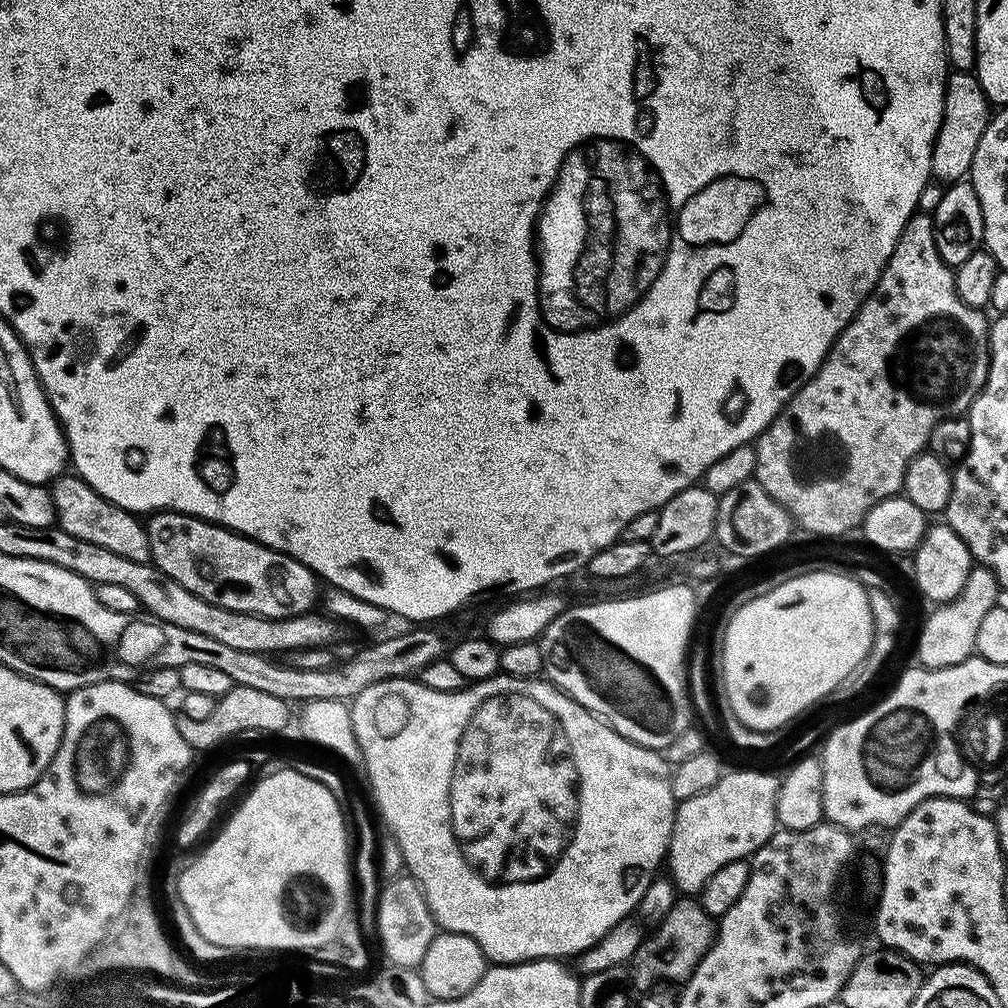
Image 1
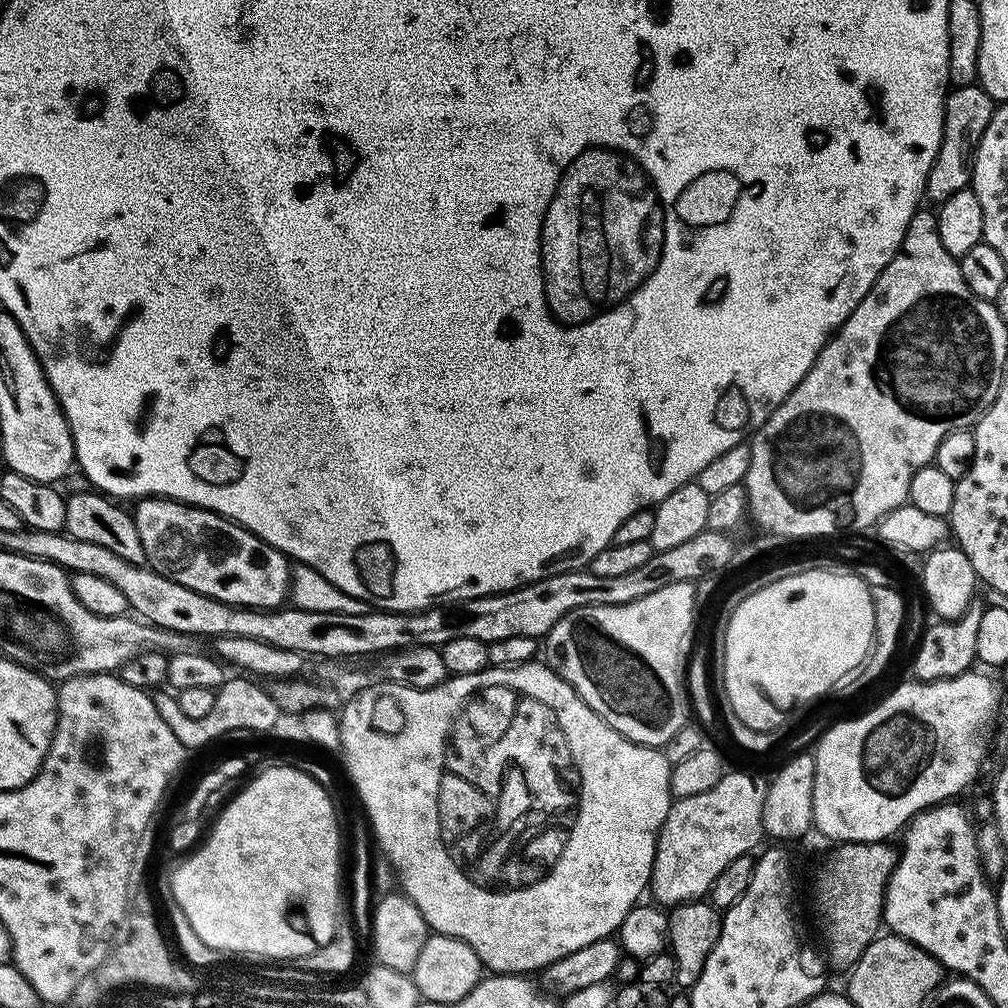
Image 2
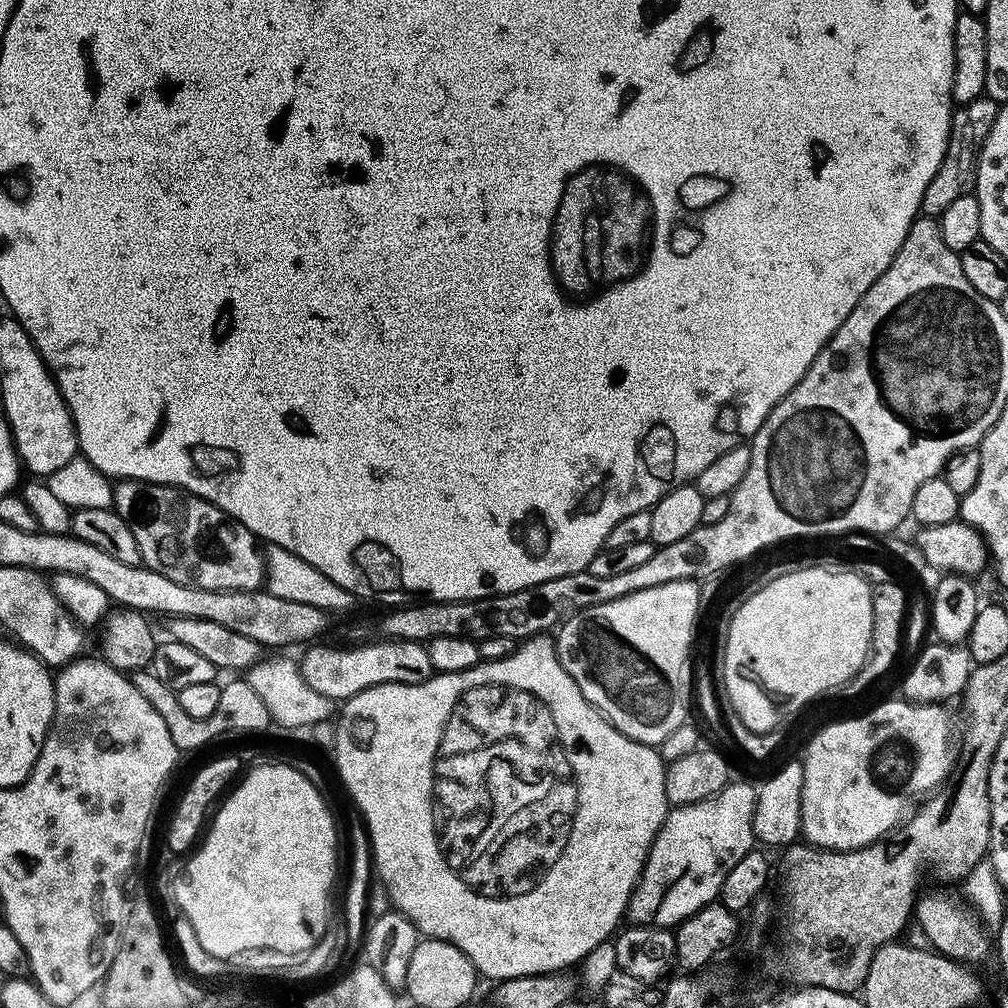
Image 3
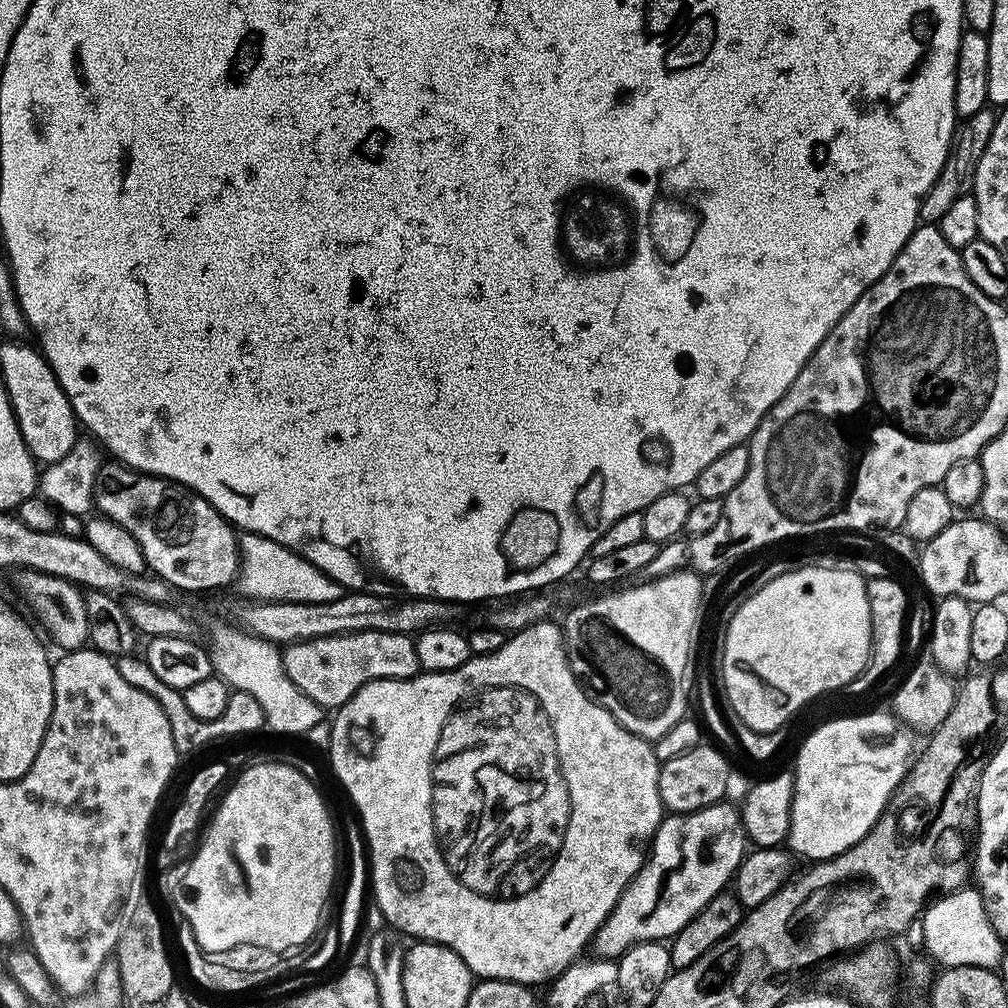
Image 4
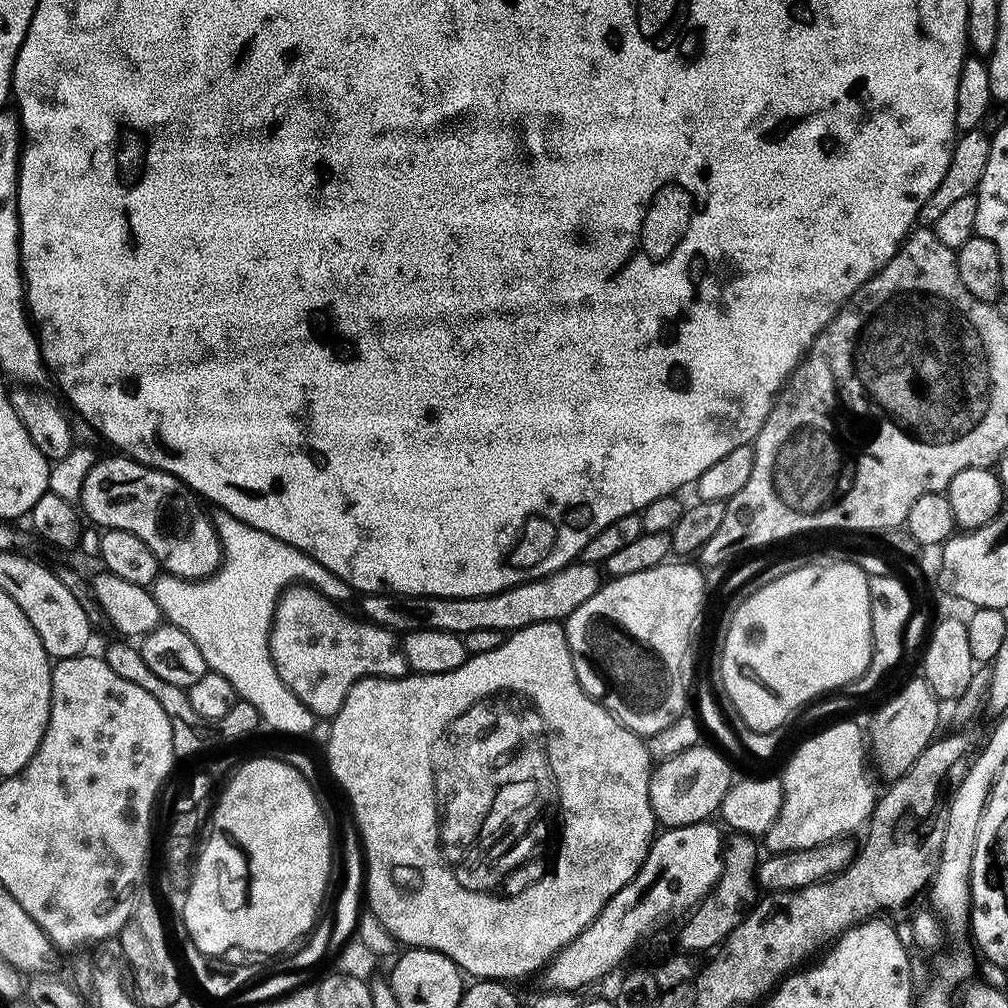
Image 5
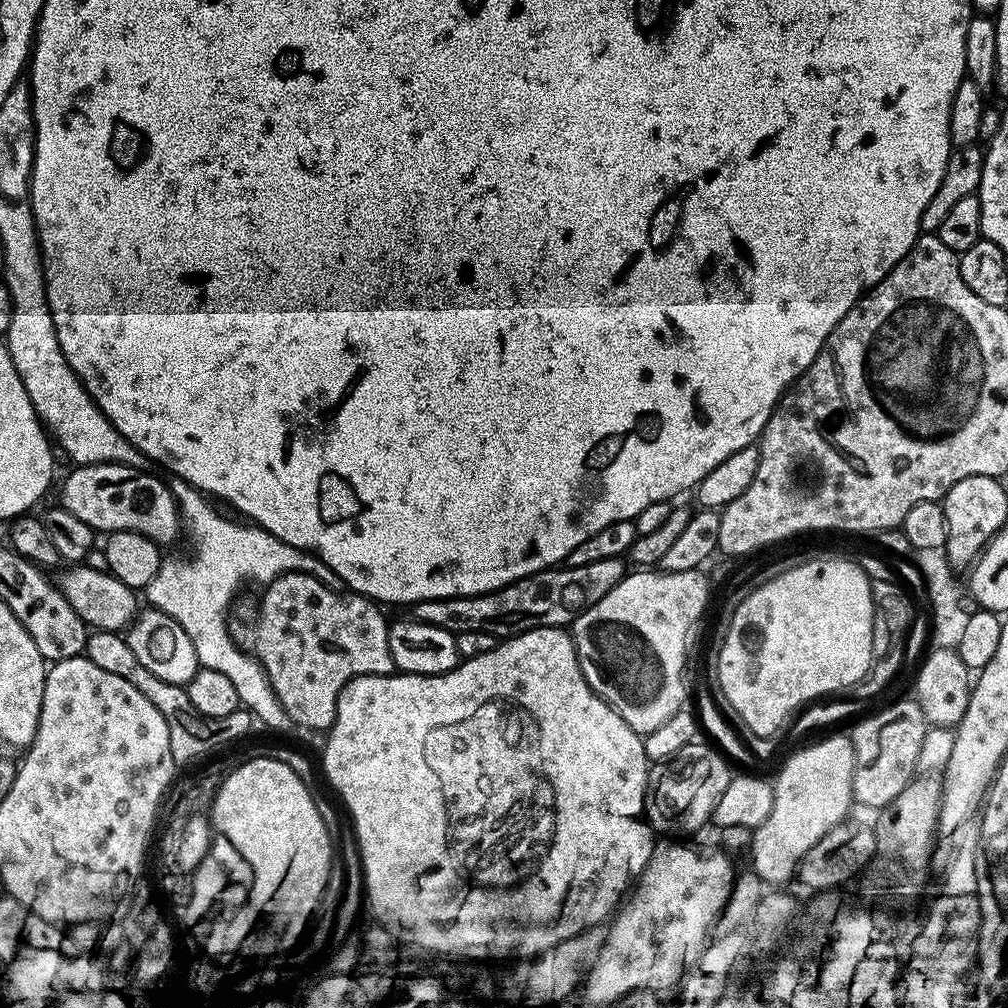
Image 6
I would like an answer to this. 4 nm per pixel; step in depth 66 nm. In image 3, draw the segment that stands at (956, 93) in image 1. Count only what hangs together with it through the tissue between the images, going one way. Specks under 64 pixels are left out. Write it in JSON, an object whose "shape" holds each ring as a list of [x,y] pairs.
{"shape":[[[991,98],[975,100],[969,104],[959,105],[952,113],[952,129],[948,139],[948,149],[944,155],[938,174],[934,174],[934,182],[926,186],[923,215],[928,218],[939,218],[954,206],[954,202],[973,195],[976,190],[976,179],[980,169],[980,155],[986,146],[986,138],[990,138],[990,130],[994,130],[994,122],[998,122],[1001,101]]]}

